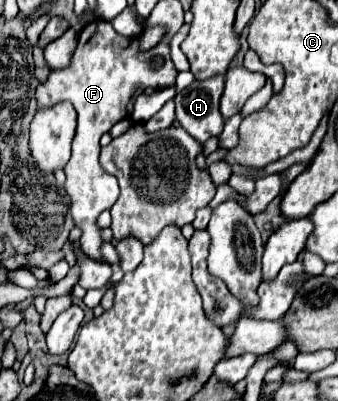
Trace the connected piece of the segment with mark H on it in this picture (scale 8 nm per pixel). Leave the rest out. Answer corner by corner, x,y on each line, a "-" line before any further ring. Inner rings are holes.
221,74
207,80
195,80
175,96
179,124
199,142
223,132
225,120
219,112
223,82

